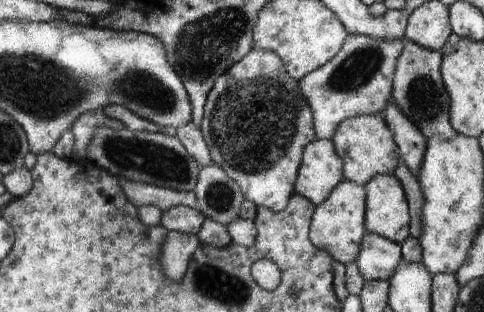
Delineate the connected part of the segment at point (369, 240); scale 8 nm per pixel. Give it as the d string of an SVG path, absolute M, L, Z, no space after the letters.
M367 232L361 240L355 260L363 279L365 281L390 280L398 263L403 260L400 251L401 245L392 242L389 238Z

